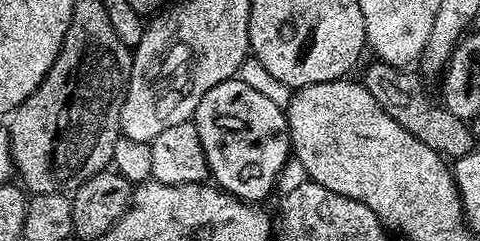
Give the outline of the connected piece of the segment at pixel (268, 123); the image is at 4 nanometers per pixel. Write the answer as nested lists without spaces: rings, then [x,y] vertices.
[[[244,80],[223,81],[202,95],[193,125],[198,131],[209,176],[239,201],[264,203],[277,188],[283,167],[293,156],[285,110]]]

